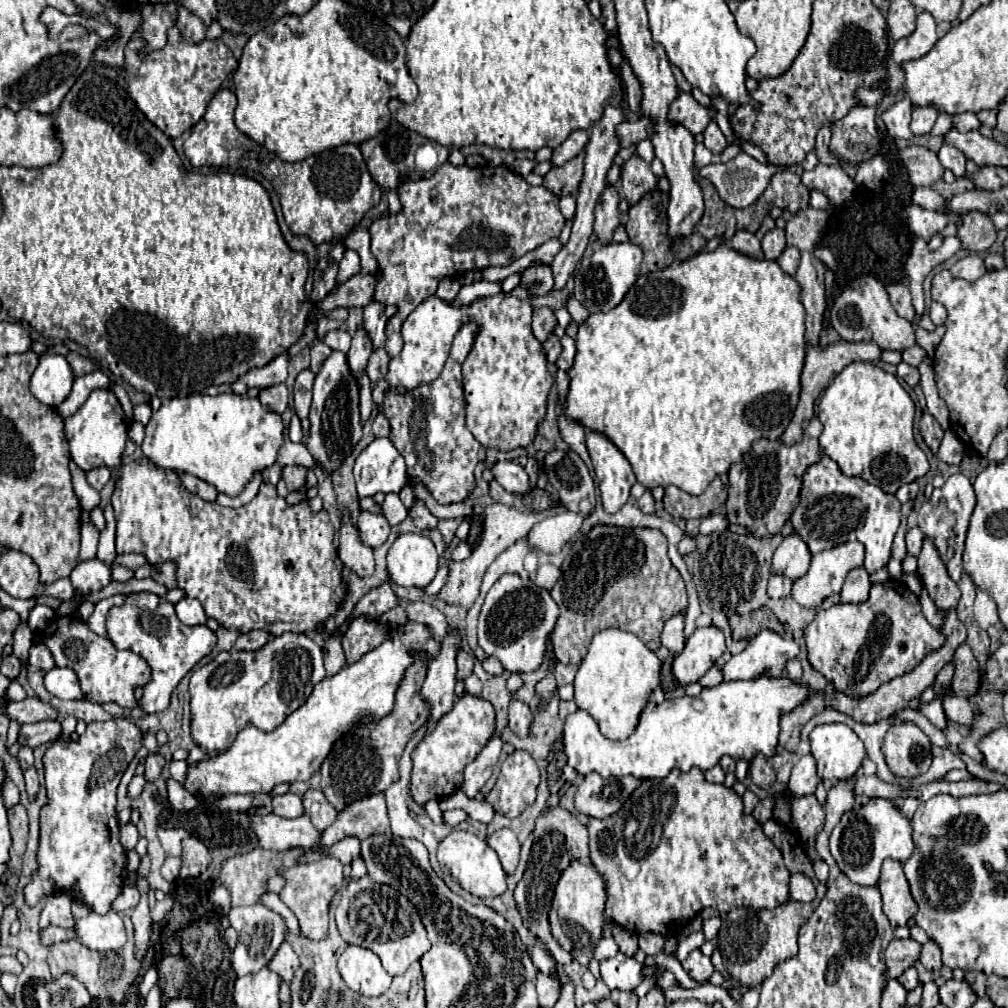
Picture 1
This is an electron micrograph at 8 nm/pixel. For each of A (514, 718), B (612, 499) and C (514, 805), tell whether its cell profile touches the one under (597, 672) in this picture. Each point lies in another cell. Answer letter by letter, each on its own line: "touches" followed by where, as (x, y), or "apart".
A: apart
B: apart
C: apart

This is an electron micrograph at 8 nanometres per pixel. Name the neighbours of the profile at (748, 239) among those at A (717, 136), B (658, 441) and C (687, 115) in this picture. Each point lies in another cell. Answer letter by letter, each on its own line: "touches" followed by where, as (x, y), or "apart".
A: apart
B: touches (743, 253)
C: apart

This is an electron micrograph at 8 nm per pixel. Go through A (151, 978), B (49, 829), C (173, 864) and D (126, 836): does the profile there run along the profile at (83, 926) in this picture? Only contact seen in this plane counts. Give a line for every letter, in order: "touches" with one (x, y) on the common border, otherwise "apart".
A: apart
B: touches (102, 914)
C: apart
D: apart

